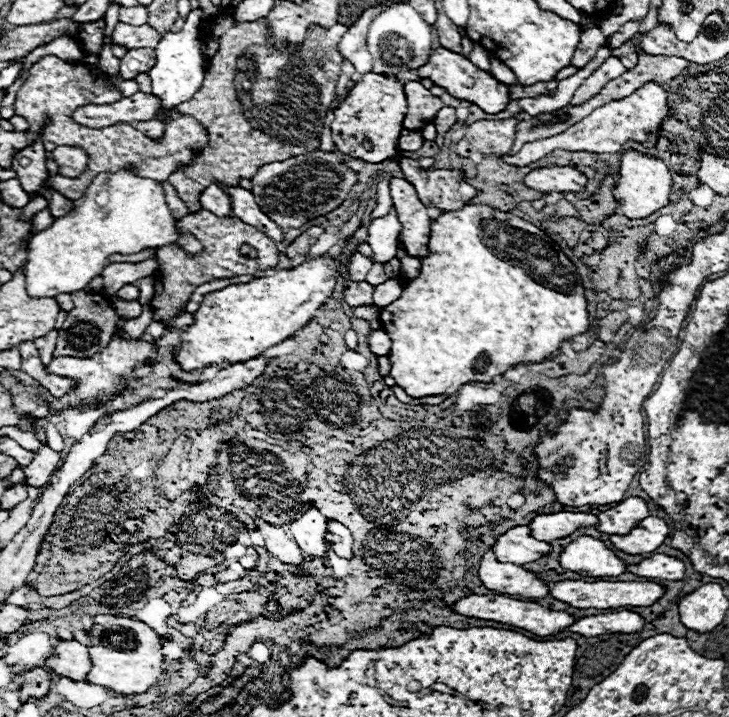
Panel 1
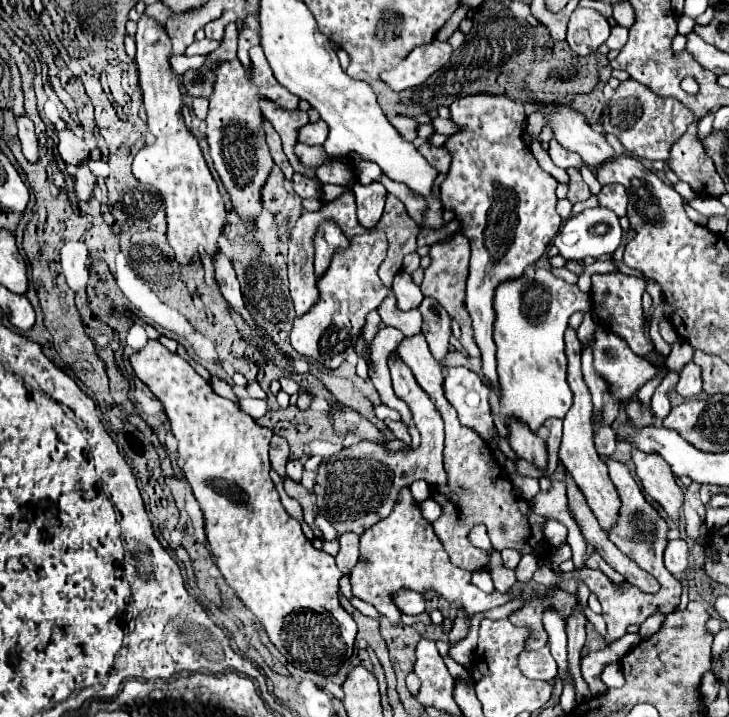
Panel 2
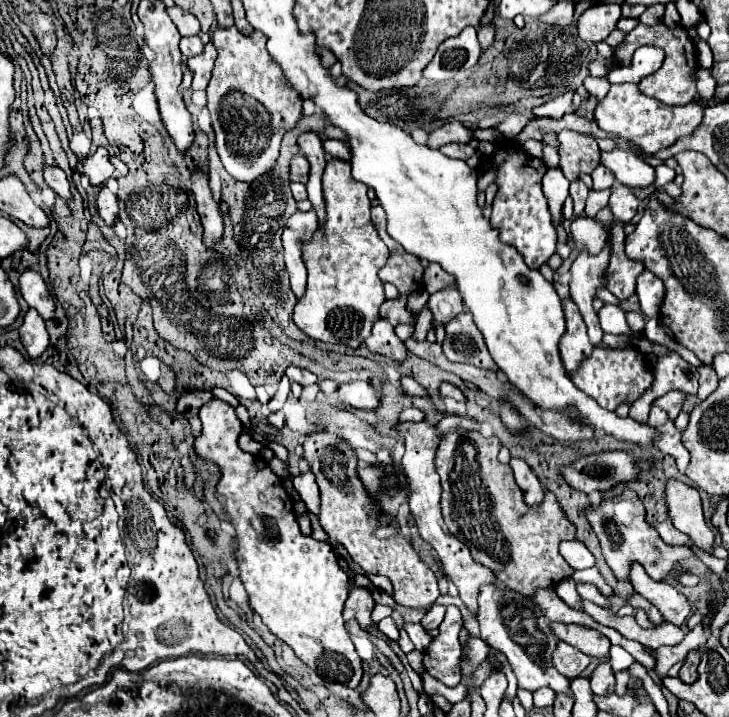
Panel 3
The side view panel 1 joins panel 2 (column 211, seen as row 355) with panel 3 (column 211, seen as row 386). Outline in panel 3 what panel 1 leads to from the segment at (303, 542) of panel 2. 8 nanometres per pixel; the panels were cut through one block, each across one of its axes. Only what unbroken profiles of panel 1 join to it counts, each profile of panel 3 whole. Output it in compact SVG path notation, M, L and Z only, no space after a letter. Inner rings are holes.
M214 398L202 406L200 420L204 430L196 438L196 452L216 462L222 470L216 490L226 496L226 512L232 516L232 524L238 532L236 560L252 610L272 634L284 640L296 656L308 668L324 676L326 682L358 688L364 670L342 618L342 608L348 598L348 576L338 566L330 544L300 532L294 502L282 480L260 456L238 448L242 424L230 404Z

